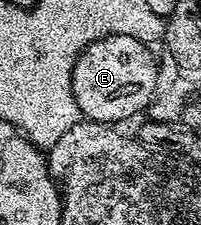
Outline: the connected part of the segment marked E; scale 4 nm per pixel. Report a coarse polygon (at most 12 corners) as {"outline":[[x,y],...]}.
{"outline":[[104,35],[73,62],[90,123],[146,110],[158,60],[135,37]]}

